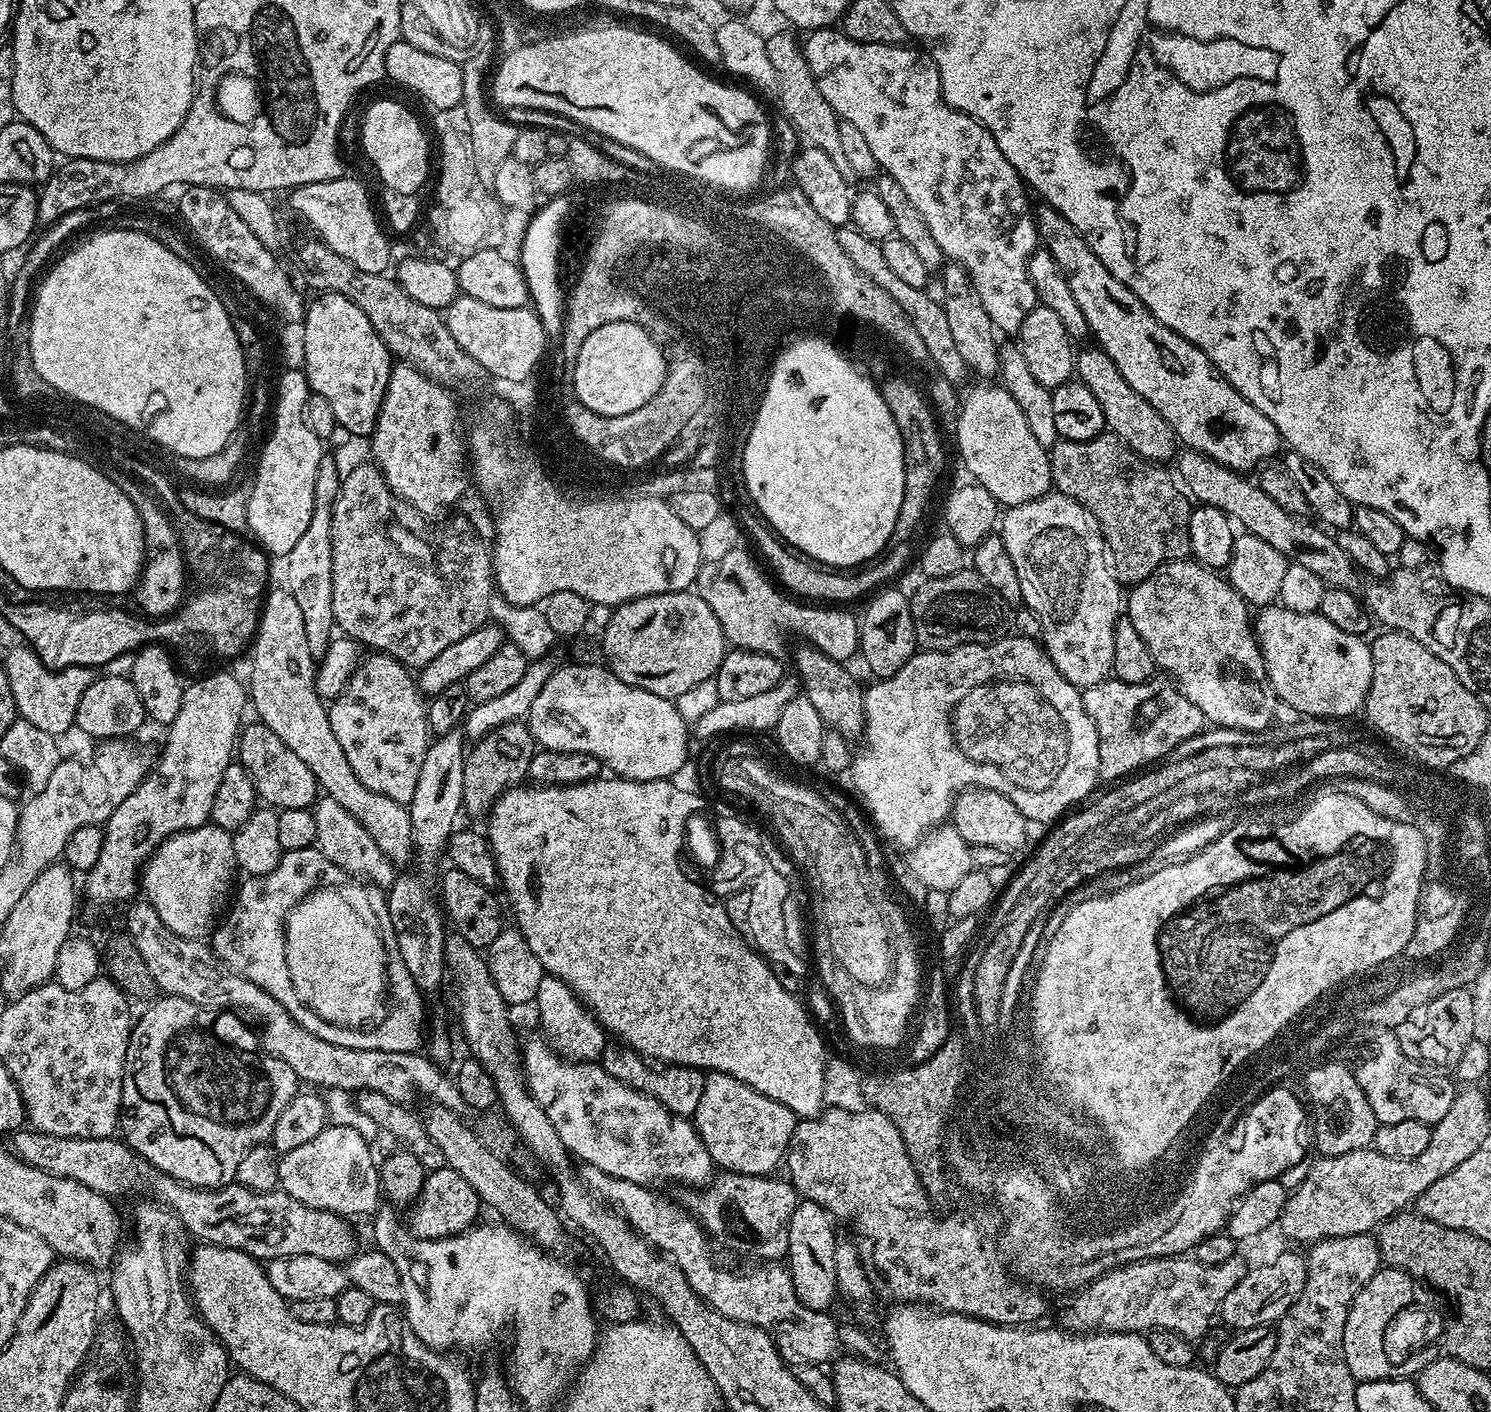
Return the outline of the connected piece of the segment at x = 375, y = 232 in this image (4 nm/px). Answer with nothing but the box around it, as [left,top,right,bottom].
[291,179,392,273]

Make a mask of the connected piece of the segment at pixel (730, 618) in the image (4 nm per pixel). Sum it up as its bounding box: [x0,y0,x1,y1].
[695,546,860,662]

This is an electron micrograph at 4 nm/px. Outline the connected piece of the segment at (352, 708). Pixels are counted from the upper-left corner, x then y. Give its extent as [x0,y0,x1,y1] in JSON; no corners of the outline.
[327,655,430,806]

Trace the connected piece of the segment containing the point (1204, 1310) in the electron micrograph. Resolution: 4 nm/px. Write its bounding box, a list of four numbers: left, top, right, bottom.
[1063,1254,1250,1342]

